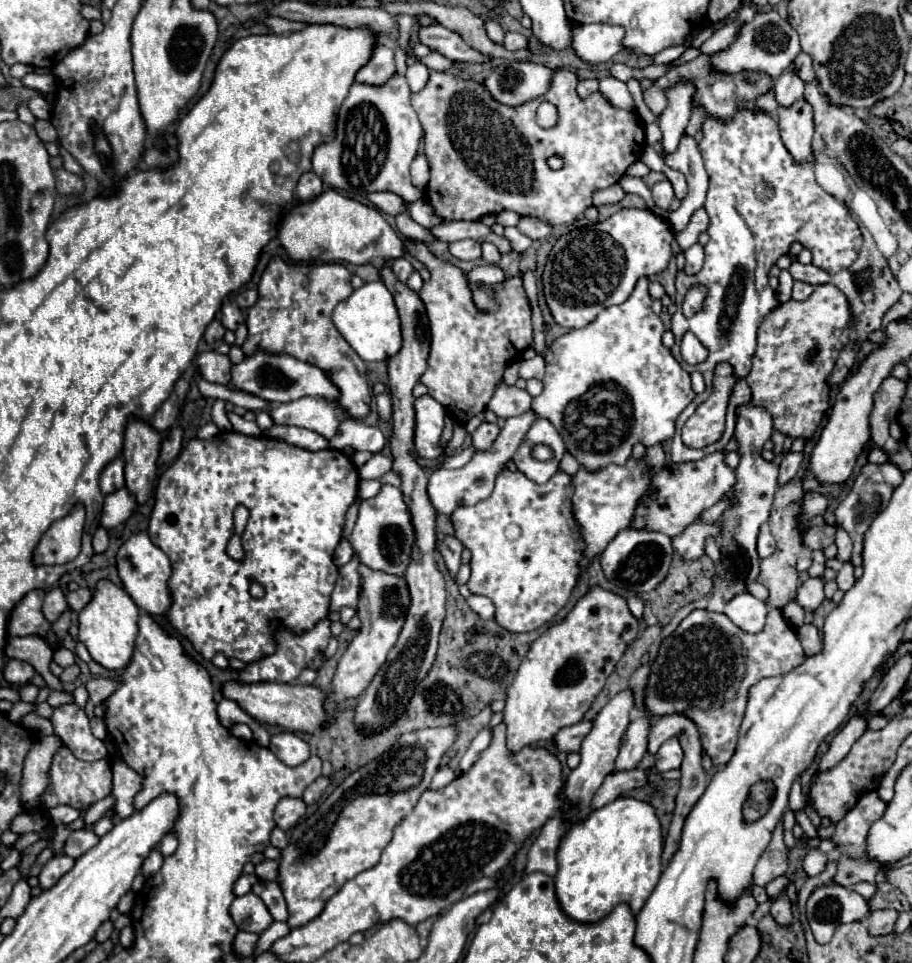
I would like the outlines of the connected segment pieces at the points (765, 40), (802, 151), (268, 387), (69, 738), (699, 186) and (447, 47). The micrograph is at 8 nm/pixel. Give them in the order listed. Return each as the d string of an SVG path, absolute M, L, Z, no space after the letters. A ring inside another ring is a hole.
M771 10L765 14L757 14L753 22L743 24L737 34L737 40L729 48L711 54L711 64L717 72L741 72L743 68L747 68L747 70L761 70L767 72L769 76L779 78L781 72L793 64L799 52L801 48L797 32L785 18L781 18L775 10Z
M805 100L795 102L791 108L779 108L779 130L785 148L797 164L811 162L811 138L813 138L813 120L811 104Z
M257 352L245 358L241 364L235 364L231 368L231 376L233 376L235 388L255 394L267 402L293 402L293 400L299 400L299 396L323 396L327 400L339 398L339 390L335 388L335 384L327 378L323 370L287 354L273 356L267 352Z
M65 704L65 706L53 708L53 714L49 720L55 728L55 736L59 736L61 742L81 760L91 762L99 758L109 758L105 742L97 740L91 734L89 718L79 706Z
M687 134L683 136L675 156L665 156L665 162L671 168L683 172L683 176L687 178L687 184L689 184L689 194L681 200L681 206L675 212L671 212L671 216L669 216L669 224L671 224L673 232L681 232L687 226L687 222L691 220L691 216L705 204L709 178L707 178L697 142Z
M441 24L419 28L419 42L437 54L443 54L445 58L449 58L453 62L465 62L465 64L479 62L479 64L483 64L483 62L491 60L489 56L473 50L469 44L463 42L463 38L459 34L447 30Z

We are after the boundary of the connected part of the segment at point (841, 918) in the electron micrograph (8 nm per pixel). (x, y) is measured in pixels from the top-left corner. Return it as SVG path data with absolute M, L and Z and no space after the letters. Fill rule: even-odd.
M839 884L815 888L807 898L807 922L819 944L827 944L837 924L855 922L869 914L867 902L853 890Z

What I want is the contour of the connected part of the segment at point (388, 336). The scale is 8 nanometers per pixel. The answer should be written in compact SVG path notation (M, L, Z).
M381 280L363 284L357 288L347 300L339 302L333 312L333 322L341 336L349 342L349 346L365 360L377 362L395 356L401 350L401 328L399 328L399 314L393 302L391 292L385 288Z

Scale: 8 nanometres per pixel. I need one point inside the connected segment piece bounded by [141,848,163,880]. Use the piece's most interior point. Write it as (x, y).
(153, 862)

